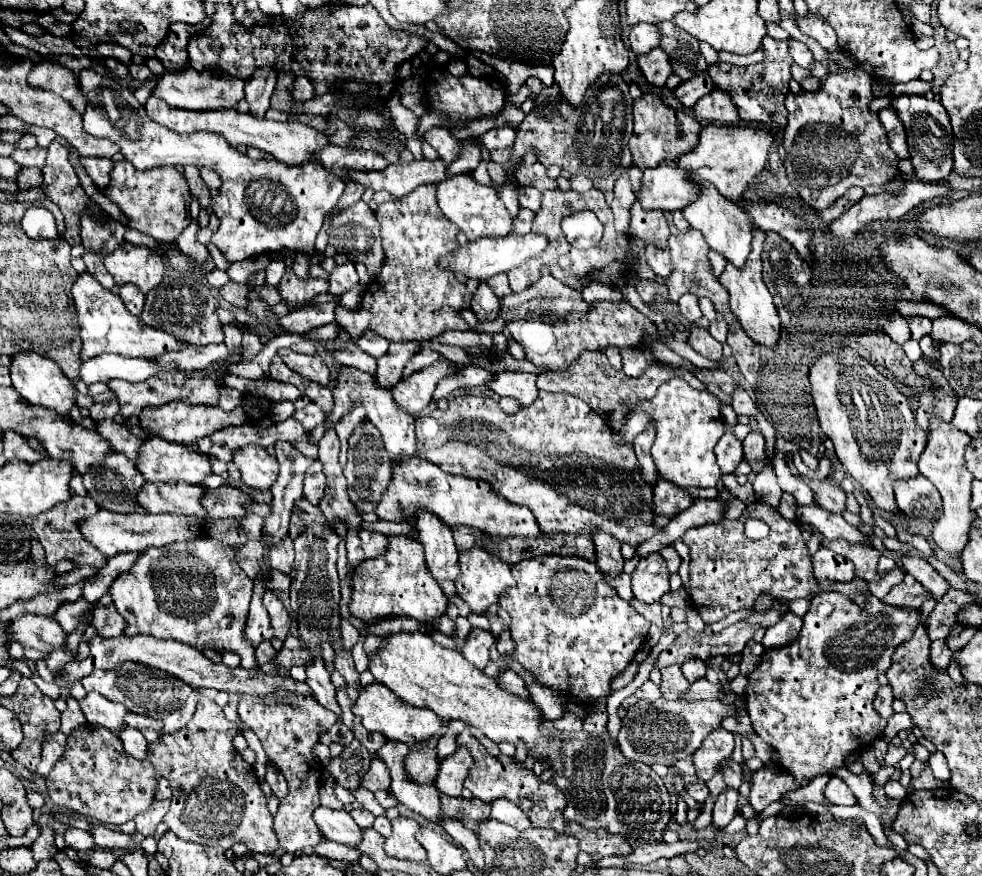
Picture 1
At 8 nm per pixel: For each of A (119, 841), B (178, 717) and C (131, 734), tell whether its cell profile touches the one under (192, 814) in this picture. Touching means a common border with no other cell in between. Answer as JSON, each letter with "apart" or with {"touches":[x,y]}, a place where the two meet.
{"A":"apart","B":{"touches":[188,720]},"C":{"touches":[147,750]}}

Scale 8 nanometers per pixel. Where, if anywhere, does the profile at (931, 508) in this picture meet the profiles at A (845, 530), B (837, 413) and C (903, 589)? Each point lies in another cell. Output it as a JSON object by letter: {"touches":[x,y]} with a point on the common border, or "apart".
{"A":"apart","B":{"touches":[893,489]},"C":"apart"}

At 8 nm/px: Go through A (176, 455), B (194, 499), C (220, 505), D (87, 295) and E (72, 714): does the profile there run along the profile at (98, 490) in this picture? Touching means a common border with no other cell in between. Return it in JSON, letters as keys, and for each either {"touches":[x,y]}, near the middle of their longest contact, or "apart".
{"A":{"touches":[139,472]},"B":{"touches":[137,499]},"C":"apart","D":"apart","E":"apart"}

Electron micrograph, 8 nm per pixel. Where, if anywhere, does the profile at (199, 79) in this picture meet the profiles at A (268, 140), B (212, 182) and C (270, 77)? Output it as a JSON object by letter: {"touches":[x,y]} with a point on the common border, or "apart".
{"A":{"touches":[189,109]},"B":"apart","C":{"touches":[243,89]}}

